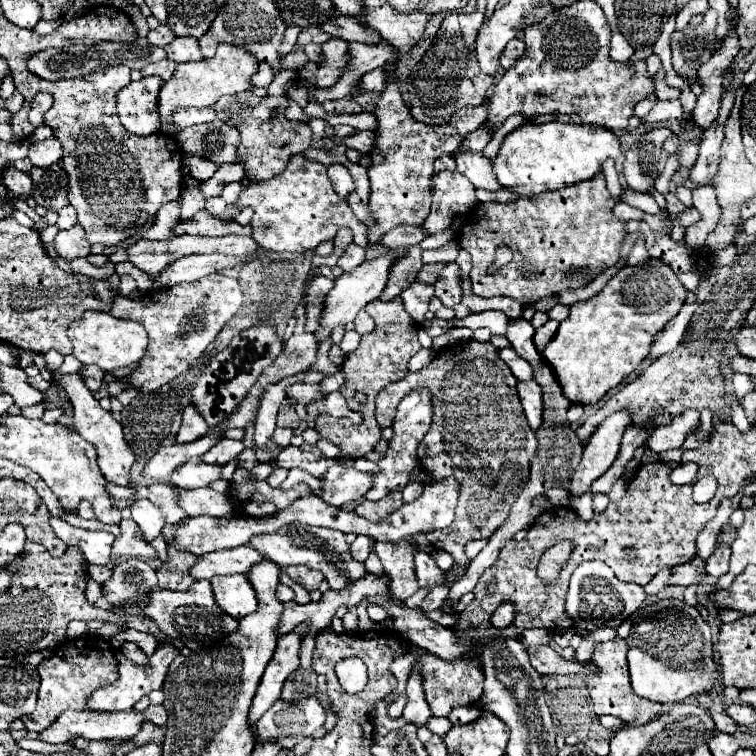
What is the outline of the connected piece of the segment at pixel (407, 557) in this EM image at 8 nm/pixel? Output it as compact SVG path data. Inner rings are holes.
M376 543L374 551L384 565L384 575L388 577L392 597L406 601L412 593L418 591L420 585L416 583L410 543Z

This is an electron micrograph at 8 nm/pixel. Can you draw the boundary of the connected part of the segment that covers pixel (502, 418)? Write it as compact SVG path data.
M474 339L464 341L464 343L458 343L458 345L454 345L454 347L446 349L446 351L442 351L442 353L438 353L424 369L414 371L414 373L410 371L402 381L384 387L384 389L378 393L378 397L376 397L376 421L378 421L378 425L380 425L380 427L386 427L386 425L382 425L382 415L386 415L386 413L380 413L380 411L390 411L390 407L398 407L398 401L400 401L402 397L406 397L410 391L422 389L422 387L426 387L426 389L430 391L430 395L432 395L434 417L432 417L432 427L430 427L426 439L422 439L422 443L420 443L420 447L418 447L420 465L422 465L424 471L428 471L428 475L430 475L432 479L446 479L446 475L452 475L452 477L456 477L456 479L460 481L460 497L458 497L456 519L454 519L452 525L446 527L446 529L434 529L434 531L430 531L430 533L428 533L428 541L430 541L436 549L448 551L448 553L454 557L456 563L468 563L468 559L466 559L466 555L464 555L464 551L462 551L464 545L466 545L468 541L472 541L472 539L486 539L488 535L492 535L492 531L506 519L506 515L508 515L508 511L510 511L510 505L516 501L516 495L520 495L520 491L524 489L524 483L528 481L528 475L530 475L530 459L532 459L532 457L536 455L536 451L538 451L538 439L536 439L534 431L528 427L528 421L524 419L524 411L522 411L522 407L520 407L520 399L518 399L518 391L516 391L516 377L512 375L512 371L508 369L508 365L504 365L504 361L500 361L498 349L496 349L492 343L478 343L478 341L474 341Z

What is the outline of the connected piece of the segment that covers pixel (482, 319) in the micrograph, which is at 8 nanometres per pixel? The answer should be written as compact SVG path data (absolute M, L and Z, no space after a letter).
M482 311L482 313L468 315L464 319L464 327L470 327L470 329L488 327L492 331L492 335L504 335L506 323L508 323L508 317L502 311Z

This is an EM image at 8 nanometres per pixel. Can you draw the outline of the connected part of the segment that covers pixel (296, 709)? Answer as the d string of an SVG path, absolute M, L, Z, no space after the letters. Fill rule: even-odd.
M316 695L300 701L278 699L256 723L258 743L276 743L284 749L294 749L310 737L326 721L326 711Z

